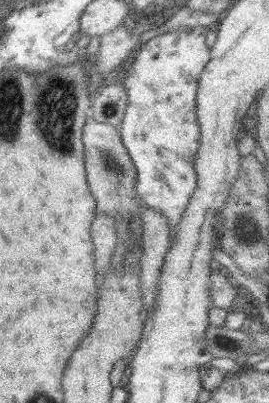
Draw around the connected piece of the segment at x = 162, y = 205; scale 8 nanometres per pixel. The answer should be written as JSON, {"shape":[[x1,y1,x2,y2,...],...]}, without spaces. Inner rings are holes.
{"shape":[[209,26,183,27,157,35,131,52,130,60,119,74,119,80,123,82,128,94,128,103,118,131,137,169,135,188,145,207,164,214,169,228,180,221,197,186,194,156,200,145,200,128,196,115,196,94,201,73,210,61,211,48,205,44,210,29]]}

